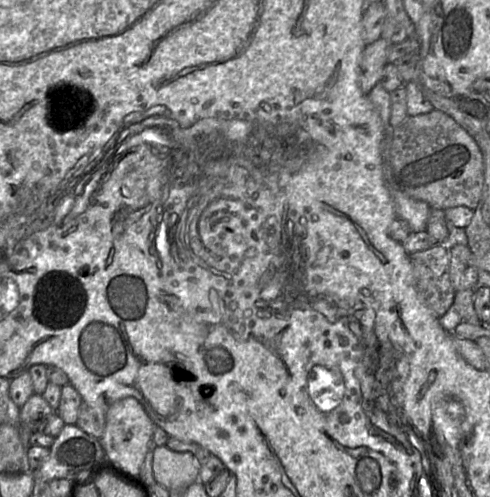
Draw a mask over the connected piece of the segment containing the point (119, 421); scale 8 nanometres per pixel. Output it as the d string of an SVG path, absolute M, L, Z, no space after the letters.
M133 397L110 404L106 411L104 432L99 438L109 462L131 474L140 474L145 456L151 448L155 426L142 404Z

